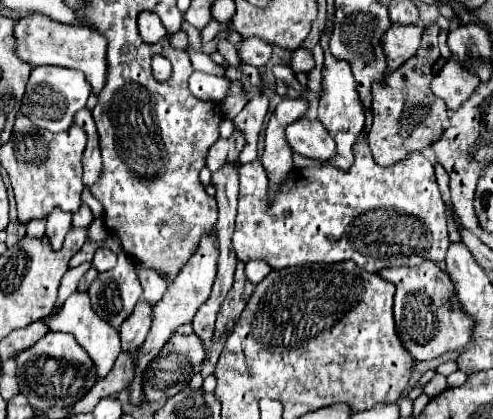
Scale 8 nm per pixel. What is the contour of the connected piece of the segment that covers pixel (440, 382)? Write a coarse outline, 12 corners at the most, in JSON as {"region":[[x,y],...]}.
{"region":[[436,374],[422,386],[428,398],[438,396],[448,388],[446,376]]}

